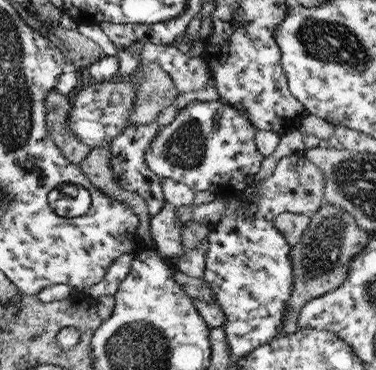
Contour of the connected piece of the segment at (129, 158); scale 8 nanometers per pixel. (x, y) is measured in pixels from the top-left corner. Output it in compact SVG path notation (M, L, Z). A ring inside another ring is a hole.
M155 120L149 124L133 125L126 128L122 135L119 135L110 144L111 164L115 182L126 192L137 193L147 203L147 210L152 217L163 208L165 198L162 191L161 181L163 178L157 176L144 161L144 154L147 148L153 144L153 138L157 138L160 126Z

